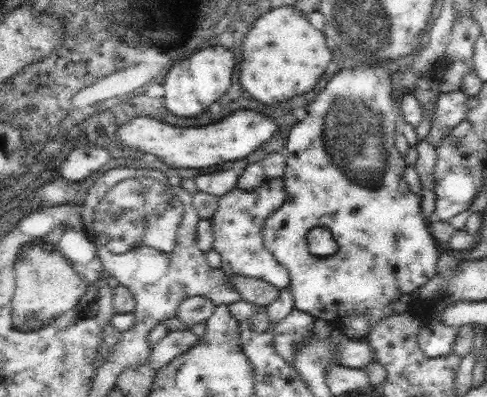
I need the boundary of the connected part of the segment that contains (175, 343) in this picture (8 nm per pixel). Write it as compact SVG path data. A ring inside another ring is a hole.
M189 332L169 333L159 343L152 345L152 352L147 365L158 371L172 359L175 359L177 355L181 355L181 352L186 352L194 343L201 341L201 339L203 337L197 337L197 335Z

